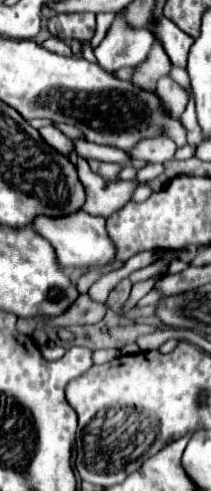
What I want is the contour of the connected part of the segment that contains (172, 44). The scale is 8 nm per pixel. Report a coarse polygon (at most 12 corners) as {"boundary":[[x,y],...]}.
{"boundary":[[170,19],[152,25],[172,65],[186,67],[194,39]]}

